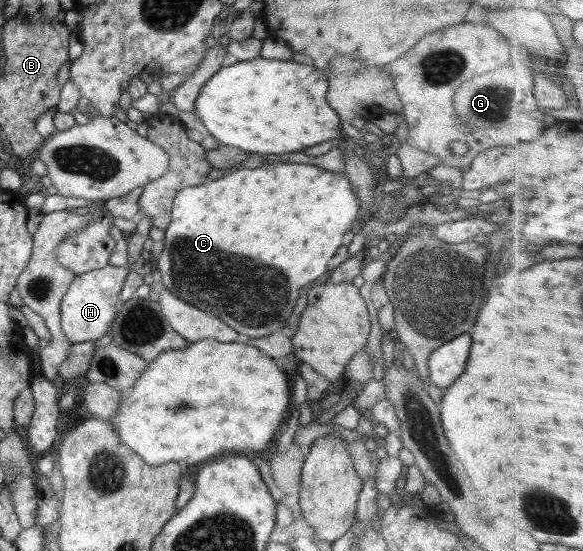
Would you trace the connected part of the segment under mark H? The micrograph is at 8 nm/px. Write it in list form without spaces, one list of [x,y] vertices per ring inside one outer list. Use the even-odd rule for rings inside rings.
[[[107,265],[83,274],[75,275],[60,306],[61,326],[69,343],[96,341],[110,332],[116,316],[123,283],[129,273],[128,266]]]

